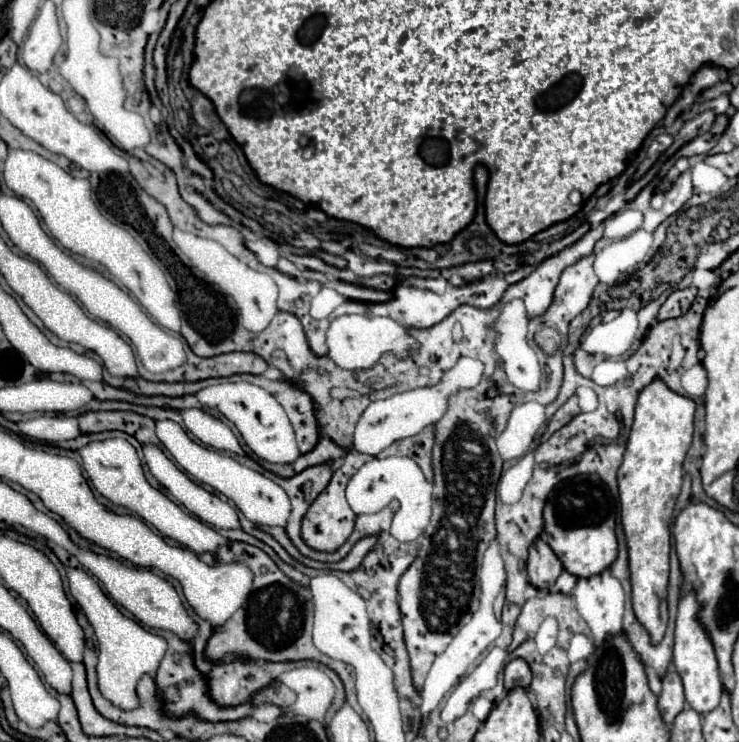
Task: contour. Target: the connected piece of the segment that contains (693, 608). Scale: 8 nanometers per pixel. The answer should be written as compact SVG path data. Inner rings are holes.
M684 591L678 605L676 619L676 643L674 643L674 669L682 677L686 701L698 713L708 713L718 707L722 695L722 681L718 673L718 661L714 655L714 645L710 645L710 637L706 637L706 629L698 625L698 599L694 593Z

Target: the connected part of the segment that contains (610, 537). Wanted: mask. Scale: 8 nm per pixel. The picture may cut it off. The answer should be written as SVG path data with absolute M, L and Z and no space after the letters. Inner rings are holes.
M566 479L550 491L544 509L544 539L568 573L576 577L590 577L610 567L618 555L614 527L616 507L604 485L582 479L574 483L574 479Z

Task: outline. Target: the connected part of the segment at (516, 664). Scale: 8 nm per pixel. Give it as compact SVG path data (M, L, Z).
M512 659L504 669L504 685L506 689L528 687L532 681L532 671L522 659Z

